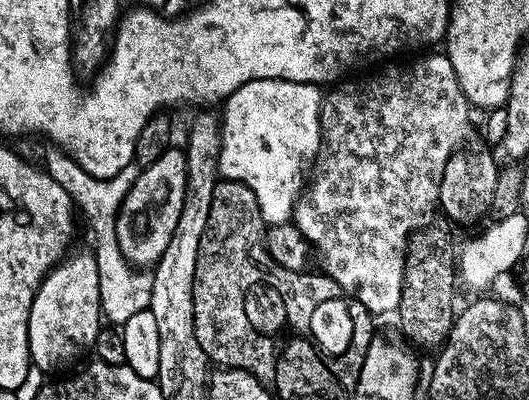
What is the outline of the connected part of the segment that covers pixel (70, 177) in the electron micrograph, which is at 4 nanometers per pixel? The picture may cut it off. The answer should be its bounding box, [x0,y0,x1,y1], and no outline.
[43,146,153,326]

